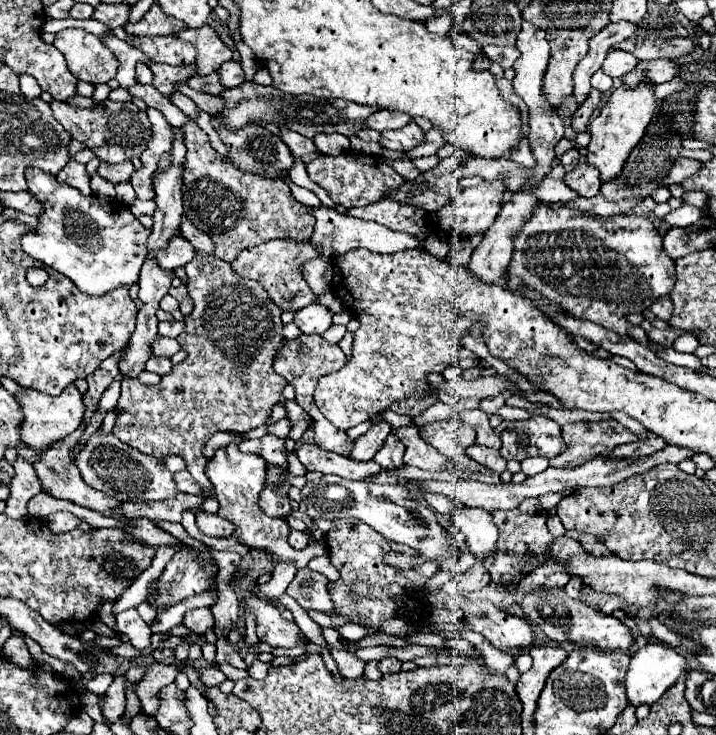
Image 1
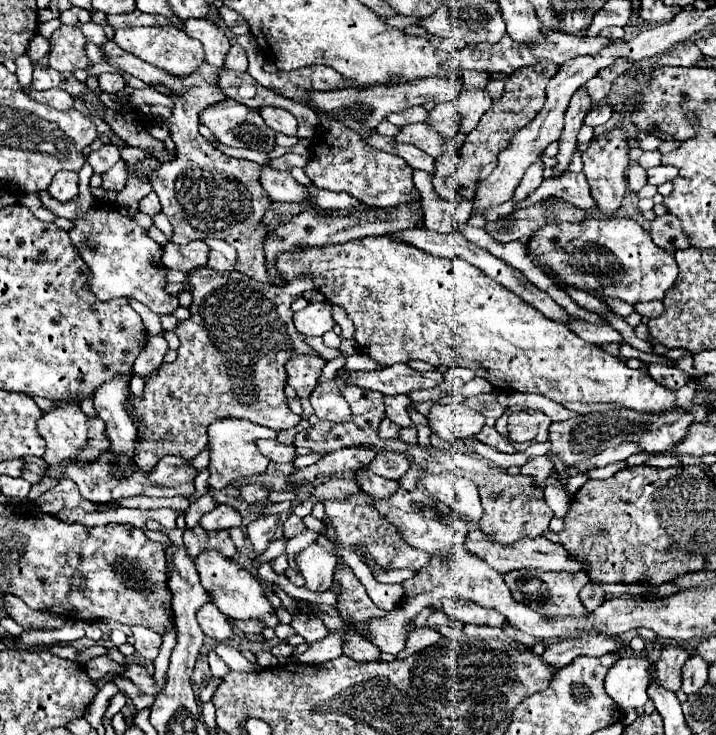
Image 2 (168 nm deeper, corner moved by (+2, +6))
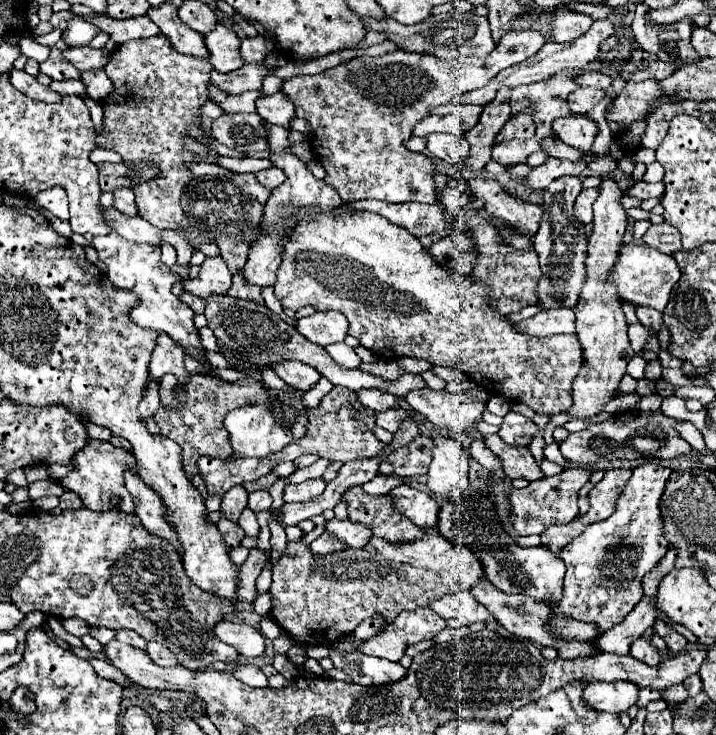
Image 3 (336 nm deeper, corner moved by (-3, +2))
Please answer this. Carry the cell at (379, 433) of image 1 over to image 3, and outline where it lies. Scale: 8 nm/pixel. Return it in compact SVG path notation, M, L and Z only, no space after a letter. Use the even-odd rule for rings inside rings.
M322 478L318 480L308 480L302 484L290 484L284 490L284 502L308 502L314 500L316 496L320 496L326 488L326 482Z

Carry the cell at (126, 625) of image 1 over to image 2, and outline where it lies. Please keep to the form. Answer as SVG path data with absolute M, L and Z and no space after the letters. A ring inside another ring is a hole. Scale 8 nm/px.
M131 626L133 638L135 638L135 650L145 658L145 660L155 660L159 654L159 646L161 646L161 634L145 628L145 626Z

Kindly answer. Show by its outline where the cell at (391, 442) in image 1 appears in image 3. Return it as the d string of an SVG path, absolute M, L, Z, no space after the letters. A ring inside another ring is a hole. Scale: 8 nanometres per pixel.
M388 408L382 412L376 412L376 424L394 434L400 428L402 420L406 420L406 416L410 416L410 412L404 408Z

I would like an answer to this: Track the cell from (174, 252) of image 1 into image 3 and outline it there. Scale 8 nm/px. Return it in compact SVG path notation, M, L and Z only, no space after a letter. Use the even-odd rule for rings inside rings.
M216 256L216 258L206 258L202 264L202 272L194 280L184 280L182 288L188 294L194 294L198 298L210 298L214 294L226 296L232 286L232 274L226 268L226 262Z

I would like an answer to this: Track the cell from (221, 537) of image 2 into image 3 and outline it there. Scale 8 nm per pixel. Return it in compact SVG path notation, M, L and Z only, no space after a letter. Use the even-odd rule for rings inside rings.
M221 518L216 526L227 544L228 552L231 552L236 548L236 546L240 546L240 542L242 542L242 538L244 538L244 530L236 524L236 522L230 522L230 520L226 520L226 518Z

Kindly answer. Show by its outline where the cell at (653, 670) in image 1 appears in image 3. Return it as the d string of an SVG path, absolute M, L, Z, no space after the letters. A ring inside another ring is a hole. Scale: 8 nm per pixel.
M594 682L584 688L582 700L596 712L626 712L638 700L638 686L626 682Z

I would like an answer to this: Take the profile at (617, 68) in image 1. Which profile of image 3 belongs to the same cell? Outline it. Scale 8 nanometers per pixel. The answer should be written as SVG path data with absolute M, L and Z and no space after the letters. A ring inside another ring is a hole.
M586 70L586 72L578 72L574 82L578 86L590 86L590 88L602 88L606 90L610 84L612 84L612 78L606 76L606 74L600 74L600 72L594 72L594 70Z

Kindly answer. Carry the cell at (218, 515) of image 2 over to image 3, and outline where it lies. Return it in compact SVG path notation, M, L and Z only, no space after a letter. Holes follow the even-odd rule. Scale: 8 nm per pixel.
M234 486L234 488L230 488L230 492L224 494L220 510L222 510L224 518L238 522L242 510L246 506L248 506L248 492L246 492L246 488L244 486Z

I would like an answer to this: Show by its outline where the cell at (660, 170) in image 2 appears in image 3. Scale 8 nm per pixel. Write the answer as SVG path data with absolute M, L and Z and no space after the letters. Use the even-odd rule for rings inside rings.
M638 182L634 184L632 188L626 190L628 196L634 196L634 198L640 198L640 200L648 200L648 198L660 198L664 192L664 184L658 182L658 184L646 184L646 182Z

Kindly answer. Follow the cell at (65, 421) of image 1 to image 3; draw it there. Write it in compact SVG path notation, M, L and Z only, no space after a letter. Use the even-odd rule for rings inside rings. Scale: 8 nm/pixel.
M90 440L90 444L82 452L78 452L78 456L74 456L74 466L76 470L72 470L66 478L62 478L62 486L76 492L86 508L90 510L116 510L118 508L126 514L136 514L134 498L124 486L124 470L130 468L132 472L136 472L136 460L132 452L116 448L110 442Z

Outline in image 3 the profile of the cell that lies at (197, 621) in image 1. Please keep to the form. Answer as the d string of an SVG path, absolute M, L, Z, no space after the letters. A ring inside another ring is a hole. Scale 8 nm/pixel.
M226 620L226 622L216 624L214 634L222 642L234 646L246 658L256 658L256 656L264 654L264 648L266 648L264 636L256 628L252 628L252 626L236 624L236 622L228 622Z

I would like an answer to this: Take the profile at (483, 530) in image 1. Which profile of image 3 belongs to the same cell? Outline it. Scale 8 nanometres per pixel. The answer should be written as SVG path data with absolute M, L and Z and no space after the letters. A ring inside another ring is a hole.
M434 434L434 460L430 464L430 494L450 494L452 490L468 488L468 454L452 436Z

